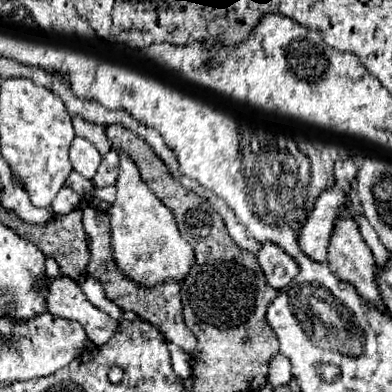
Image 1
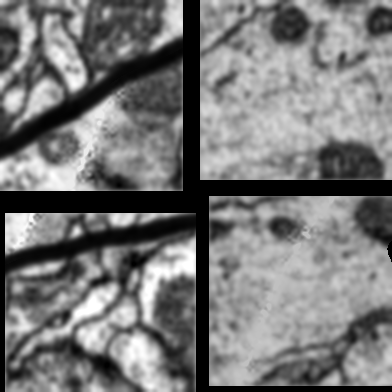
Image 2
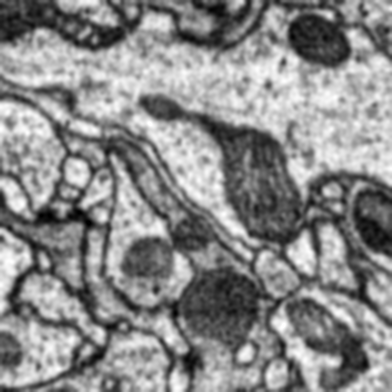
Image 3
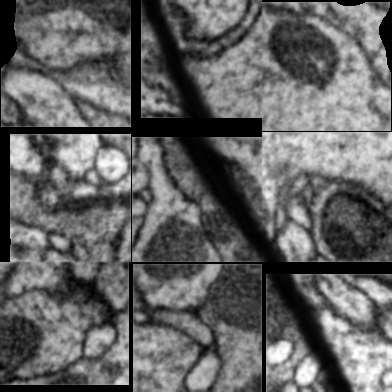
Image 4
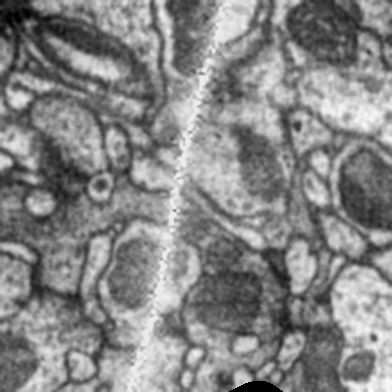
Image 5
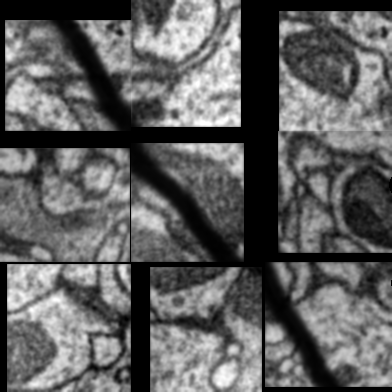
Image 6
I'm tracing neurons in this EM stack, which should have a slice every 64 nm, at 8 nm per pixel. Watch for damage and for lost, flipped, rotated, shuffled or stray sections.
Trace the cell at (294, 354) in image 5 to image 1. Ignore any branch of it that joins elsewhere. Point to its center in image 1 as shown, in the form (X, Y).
(280, 371)

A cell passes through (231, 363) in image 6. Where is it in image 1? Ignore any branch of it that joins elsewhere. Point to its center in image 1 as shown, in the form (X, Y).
(183, 363)

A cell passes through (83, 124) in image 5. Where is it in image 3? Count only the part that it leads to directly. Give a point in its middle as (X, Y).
(92, 150)

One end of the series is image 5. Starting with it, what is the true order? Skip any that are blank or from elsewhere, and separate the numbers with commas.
5, 6, 4, 3, 1, 2

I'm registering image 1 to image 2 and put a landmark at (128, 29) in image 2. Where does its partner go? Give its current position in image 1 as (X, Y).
(272, 180)

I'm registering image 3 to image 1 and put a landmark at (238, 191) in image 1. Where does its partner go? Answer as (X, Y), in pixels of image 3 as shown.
(230, 215)

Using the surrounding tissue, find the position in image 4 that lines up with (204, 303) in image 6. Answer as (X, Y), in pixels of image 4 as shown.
(187, 304)

